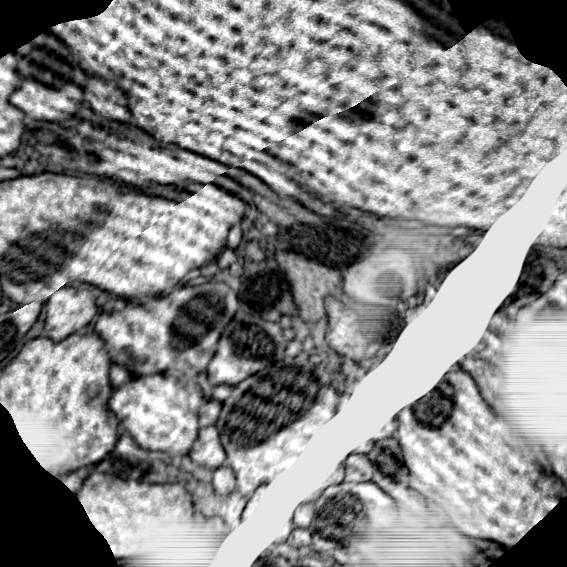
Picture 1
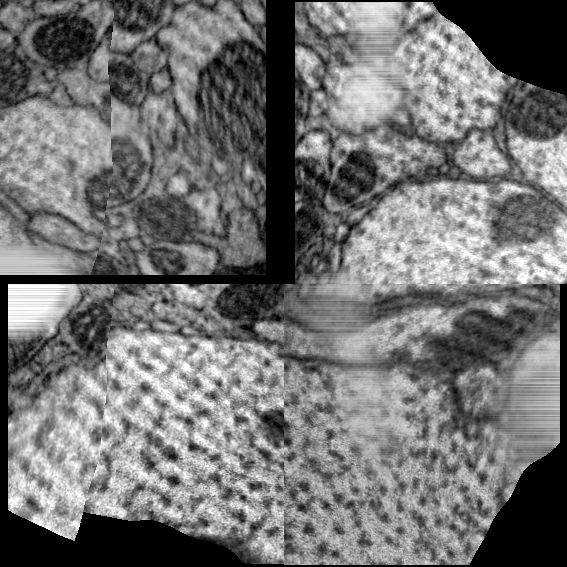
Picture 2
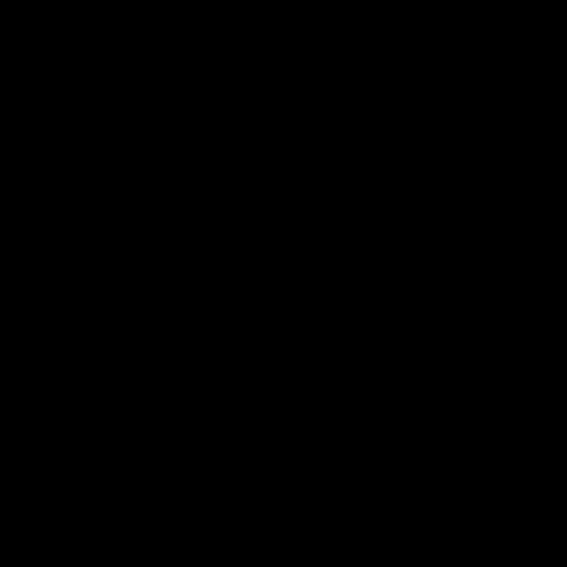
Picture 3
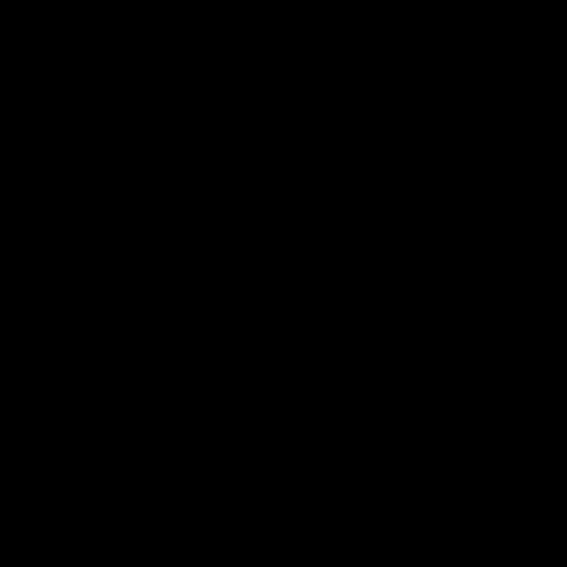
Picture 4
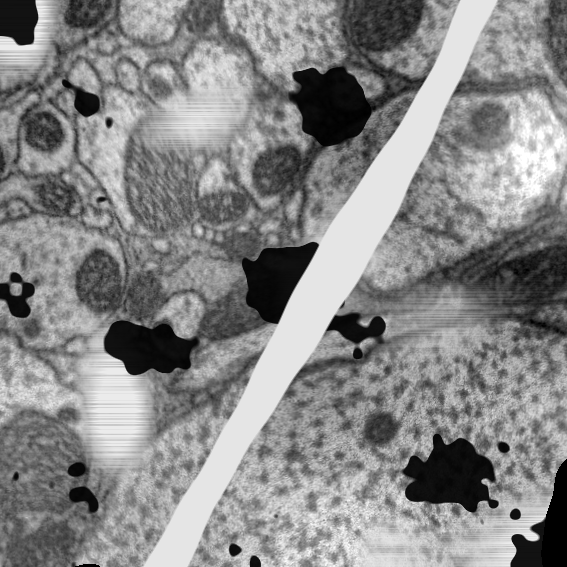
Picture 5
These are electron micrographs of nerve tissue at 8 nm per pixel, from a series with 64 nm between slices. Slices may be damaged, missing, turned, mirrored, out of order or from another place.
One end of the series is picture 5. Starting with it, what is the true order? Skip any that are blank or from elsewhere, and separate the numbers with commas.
5, 2, 1

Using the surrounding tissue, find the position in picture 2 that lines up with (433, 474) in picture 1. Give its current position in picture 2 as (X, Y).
(79, 130)

